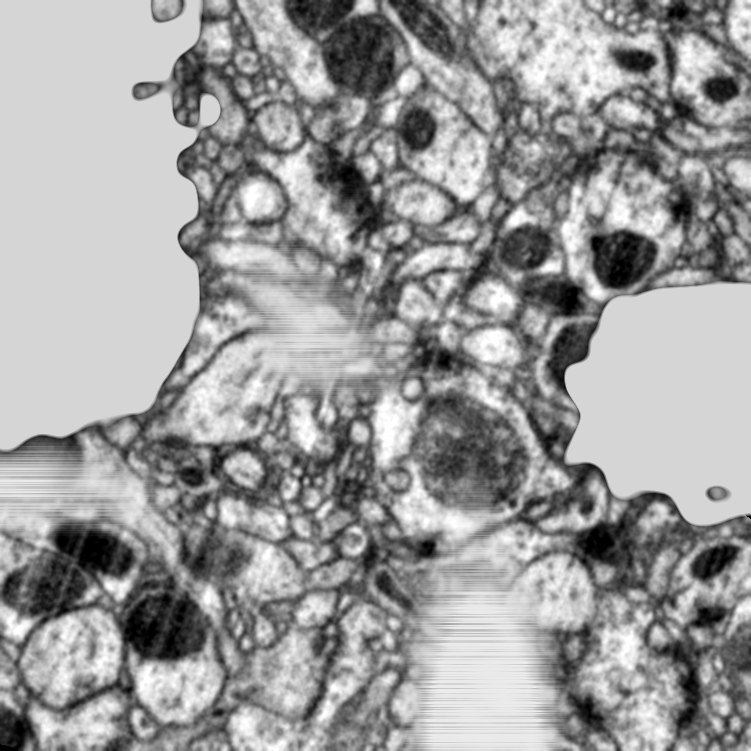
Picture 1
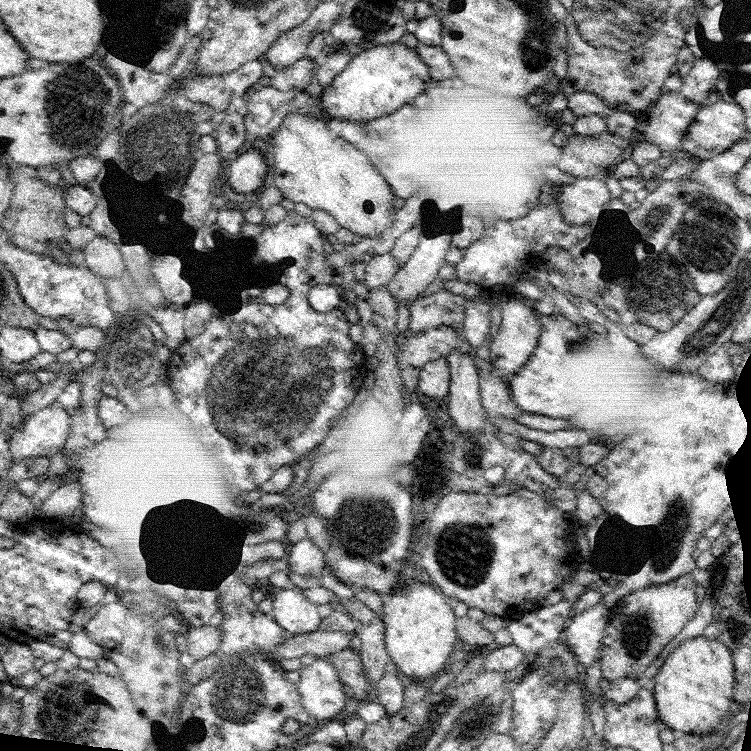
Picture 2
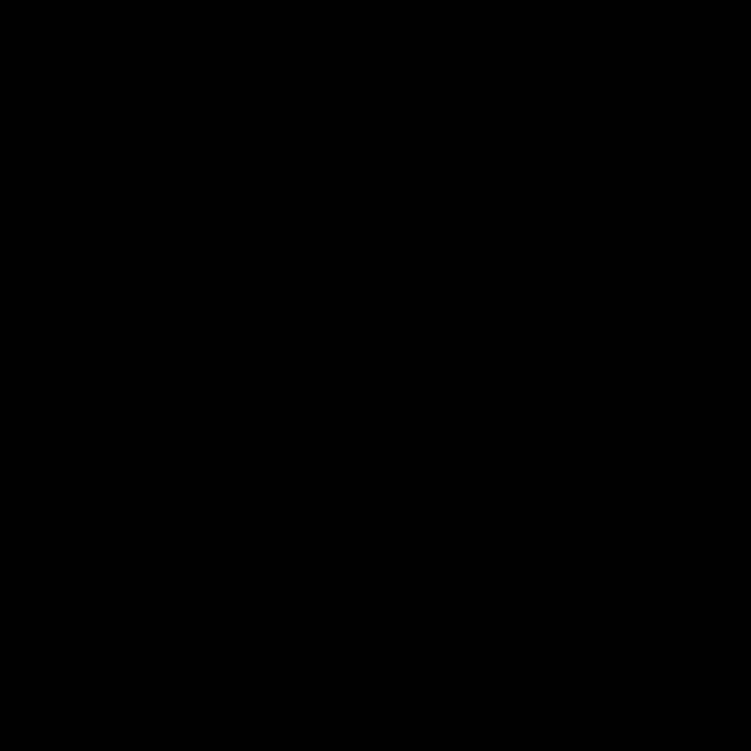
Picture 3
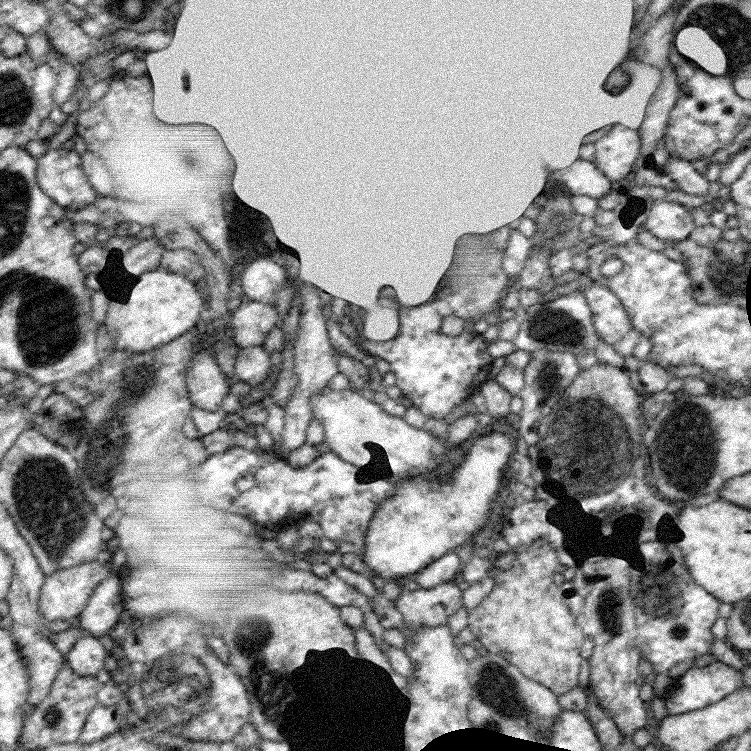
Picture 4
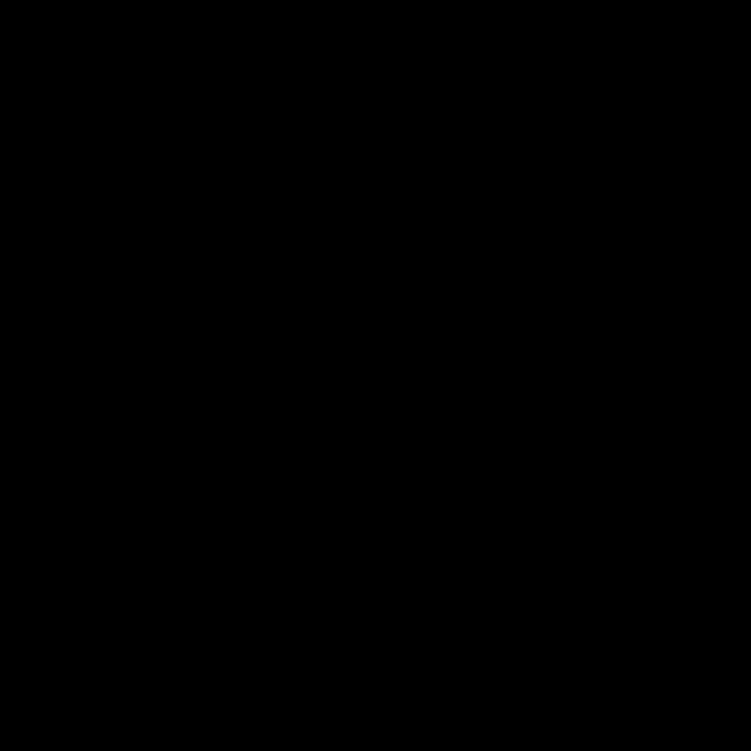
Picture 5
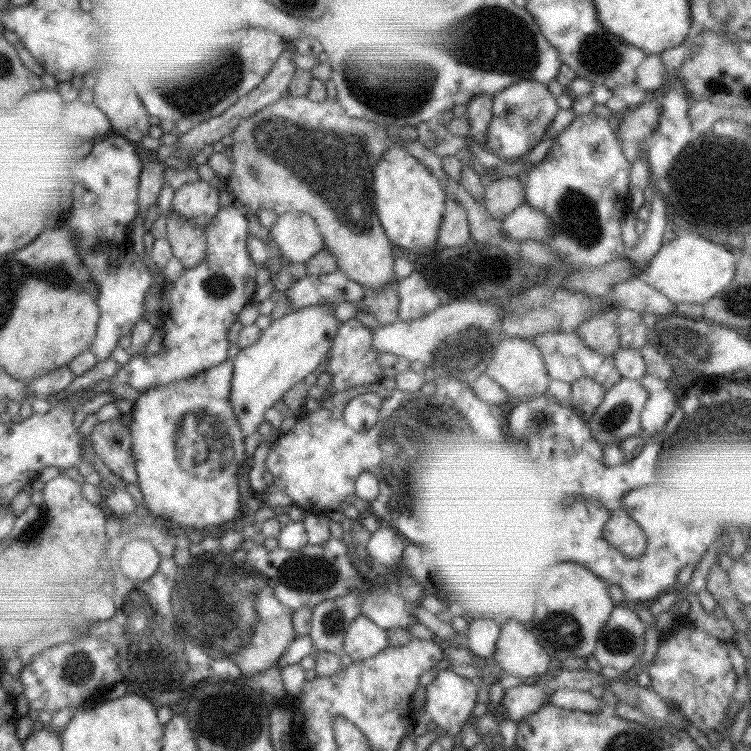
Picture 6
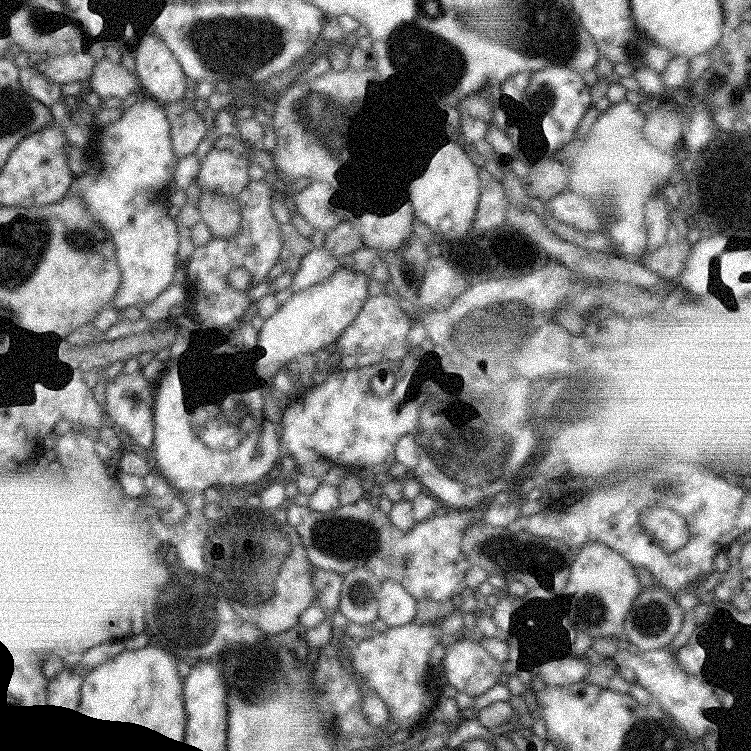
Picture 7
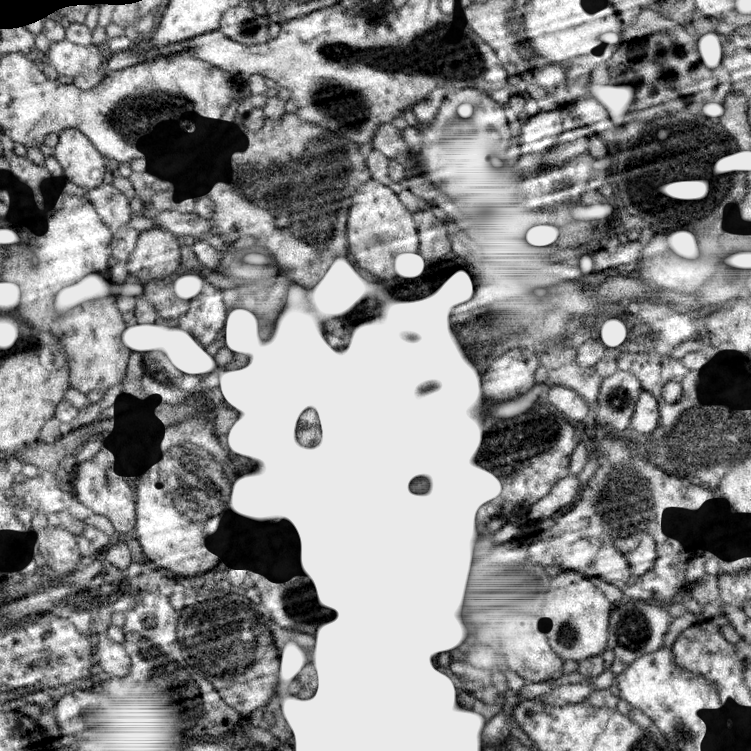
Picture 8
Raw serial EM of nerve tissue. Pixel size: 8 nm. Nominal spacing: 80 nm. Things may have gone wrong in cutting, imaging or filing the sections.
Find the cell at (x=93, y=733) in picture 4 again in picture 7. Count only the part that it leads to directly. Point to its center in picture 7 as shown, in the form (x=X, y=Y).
(x=47, y=92)

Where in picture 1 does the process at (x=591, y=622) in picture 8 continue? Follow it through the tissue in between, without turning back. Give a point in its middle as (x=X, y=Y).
(x=555, y=594)

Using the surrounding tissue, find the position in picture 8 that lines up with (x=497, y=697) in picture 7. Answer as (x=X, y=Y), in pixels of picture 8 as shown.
(x=490, y=735)

